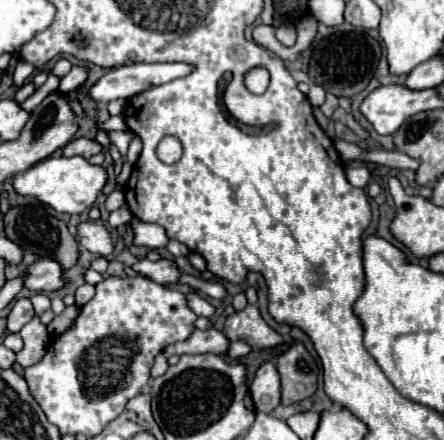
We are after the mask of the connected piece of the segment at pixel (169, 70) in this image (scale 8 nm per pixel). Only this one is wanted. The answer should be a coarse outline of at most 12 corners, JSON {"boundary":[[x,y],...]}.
{"boundary":[[128,64],[106,72],[86,96],[132,98],[182,78],[192,66]]}

